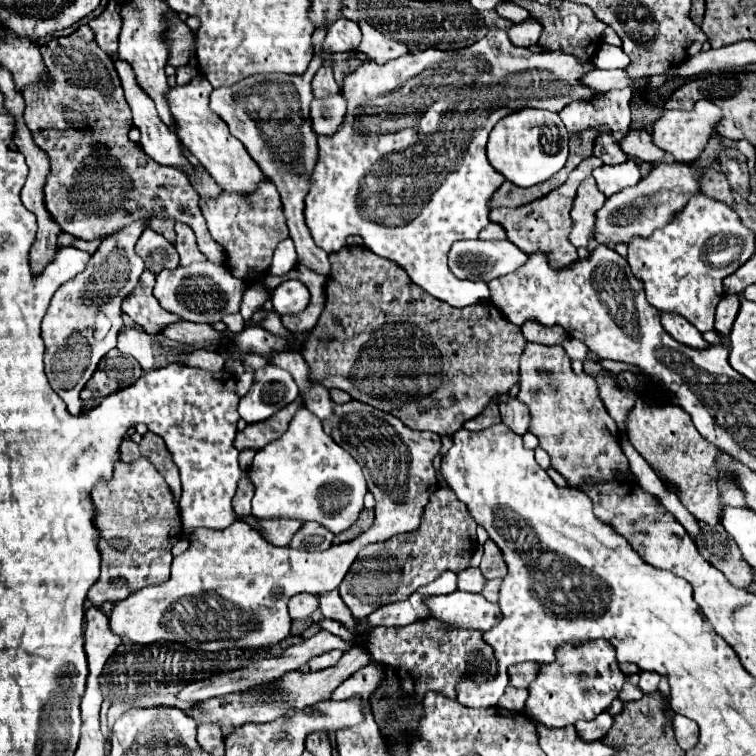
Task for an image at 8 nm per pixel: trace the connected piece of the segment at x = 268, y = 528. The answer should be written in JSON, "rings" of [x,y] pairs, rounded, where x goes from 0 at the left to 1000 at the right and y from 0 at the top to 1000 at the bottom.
{"rings":[[[339,687],[347,694],[347,710],[360,721],[381,721],[386,708],[397,700],[399,689],[389,687]]]}

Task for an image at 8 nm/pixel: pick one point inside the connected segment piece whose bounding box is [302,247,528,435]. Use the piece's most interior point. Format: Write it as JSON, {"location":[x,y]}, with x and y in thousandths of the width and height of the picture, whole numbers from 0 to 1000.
{"location":[503,429]}

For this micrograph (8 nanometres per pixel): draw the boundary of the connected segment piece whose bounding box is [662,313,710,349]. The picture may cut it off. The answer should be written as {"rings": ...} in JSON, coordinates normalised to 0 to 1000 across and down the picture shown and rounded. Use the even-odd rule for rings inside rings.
{"rings":[[[876,414],[876,433],[899,454],[915,459],[915,462],[937,462],[939,454],[929,446],[929,440],[923,435],[918,435],[918,430],[913,430],[905,419],[894,417],[894,414]]]}

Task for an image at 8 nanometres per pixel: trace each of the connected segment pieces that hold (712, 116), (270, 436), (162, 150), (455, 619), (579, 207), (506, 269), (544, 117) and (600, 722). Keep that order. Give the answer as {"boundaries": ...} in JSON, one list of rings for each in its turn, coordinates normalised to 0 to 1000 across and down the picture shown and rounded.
{"boundaries":[[[[926,131],[918,139],[915,147],[878,147],[876,155],[862,168],[865,171],[862,184],[865,184],[865,189],[873,197],[884,200],[894,213],[913,216],[913,213],[918,213],[918,210],[926,208],[926,202],[931,200],[931,194],[939,187],[939,181],[947,179],[944,171],[950,165],[950,160],[955,157],[955,149],[952,147],[955,144],[950,144],[944,136],[939,136],[934,131]]],[[[394,525],[394,530],[378,536],[378,541],[370,541],[362,552],[347,557],[347,560],[328,562],[323,570],[317,570],[312,575],[312,594],[315,597],[325,597],[325,594],[341,597],[341,594],[347,594],[347,589],[368,581],[381,567],[381,560],[397,533],[399,533],[399,528]]],[[[151,73],[151,86],[153,86],[153,94],[161,104],[161,115],[167,120],[167,134],[175,144],[175,152],[177,152],[177,168],[185,171],[188,176],[188,184],[185,184],[185,192],[188,197],[204,210],[209,213],[212,218],[230,218],[235,221],[238,226],[249,229],[251,226],[251,218],[249,213],[241,208],[241,200],[238,200],[238,189],[235,189],[235,181],[230,176],[225,176],[225,171],[214,163],[214,157],[209,155],[206,149],[206,142],[204,142],[204,134],[198,134],[198,128],[190,123],[190,118],[183,118],[183,107],[177,107],[177,91],[172,91],[172,86],[167,86],[167,81],[161,81],[159,75]]],[[[616,782],[566,790],[563,803],[574,819],[608,832],[648,835],[664,819],[664,808],[656,798]]],[[[778,234],[767,242],[765,258],[757,271],[757,292],[759,303],[754,308],[754,319],[762,327],[780,327],[786,321],[786,282],[799,271],[802,261],[791,253],[786,234]]],[[[606,319],[593,337],[593,356],[606,369],[648,372],[683,358],[698,337],[675,319]]],[[[717,144],[680,147],[653,165],[646,181],[646,213],[680,245],[704,247],[738,229],[751,208],[754,176],[738,149]]],[[[794,943],[786,954],[765,954],[762,956],[765,972],[770,978],[775,978],[775,980],[786,980],[786,978],[802,975],[807,962],[810,962],[810,948],[804,943]]]]}

